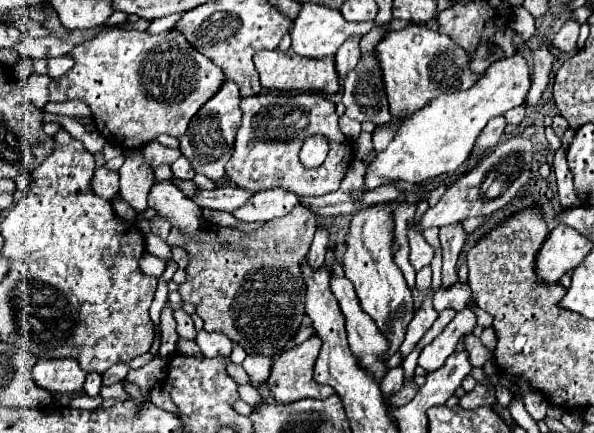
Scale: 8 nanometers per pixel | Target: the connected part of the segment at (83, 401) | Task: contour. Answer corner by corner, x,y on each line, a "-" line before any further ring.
79,397
75,401
71,401
71,407
81,407
81,409
93,409
93,407
99,407
103,403
103,397

